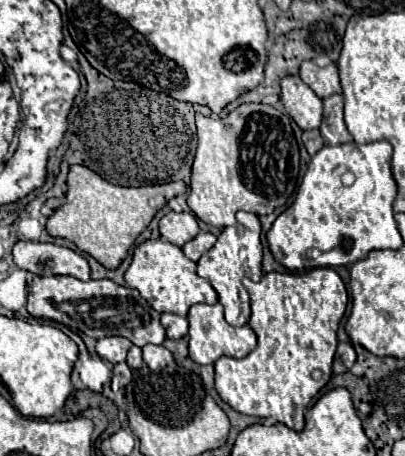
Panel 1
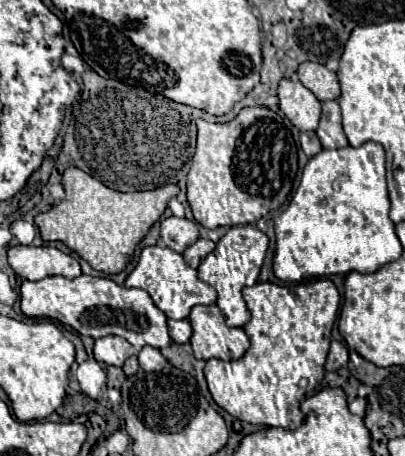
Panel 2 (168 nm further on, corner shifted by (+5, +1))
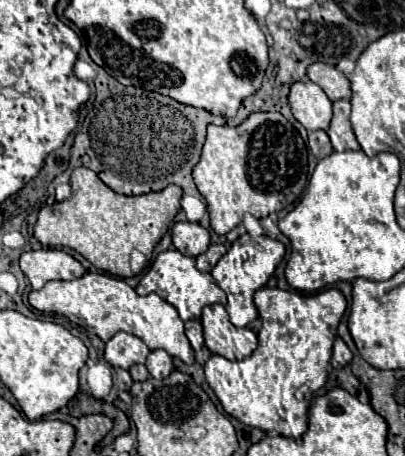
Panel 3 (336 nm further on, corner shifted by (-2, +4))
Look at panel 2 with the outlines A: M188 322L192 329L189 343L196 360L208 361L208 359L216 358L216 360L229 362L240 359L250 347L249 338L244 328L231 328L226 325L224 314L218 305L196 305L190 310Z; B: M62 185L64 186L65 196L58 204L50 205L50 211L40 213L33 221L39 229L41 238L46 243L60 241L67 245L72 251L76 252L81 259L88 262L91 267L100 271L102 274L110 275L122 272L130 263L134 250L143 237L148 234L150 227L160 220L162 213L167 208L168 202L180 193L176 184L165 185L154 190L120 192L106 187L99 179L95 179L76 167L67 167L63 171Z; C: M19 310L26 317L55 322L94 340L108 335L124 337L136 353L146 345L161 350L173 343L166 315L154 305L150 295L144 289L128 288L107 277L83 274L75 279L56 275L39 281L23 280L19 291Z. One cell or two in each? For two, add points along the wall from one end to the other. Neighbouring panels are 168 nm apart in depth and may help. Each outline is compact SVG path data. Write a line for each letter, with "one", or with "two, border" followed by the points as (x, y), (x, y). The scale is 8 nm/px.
A: one
B: one
C: one

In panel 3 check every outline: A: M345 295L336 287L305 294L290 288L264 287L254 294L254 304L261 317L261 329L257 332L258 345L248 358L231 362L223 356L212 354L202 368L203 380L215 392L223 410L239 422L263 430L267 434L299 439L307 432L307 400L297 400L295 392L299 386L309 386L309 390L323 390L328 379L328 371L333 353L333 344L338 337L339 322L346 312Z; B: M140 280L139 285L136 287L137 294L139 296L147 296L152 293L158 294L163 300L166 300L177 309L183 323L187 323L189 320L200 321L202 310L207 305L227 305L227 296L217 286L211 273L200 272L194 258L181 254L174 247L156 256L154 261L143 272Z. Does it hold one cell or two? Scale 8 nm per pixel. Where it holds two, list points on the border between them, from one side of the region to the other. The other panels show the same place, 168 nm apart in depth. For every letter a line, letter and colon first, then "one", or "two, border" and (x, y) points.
A: one
B: one

